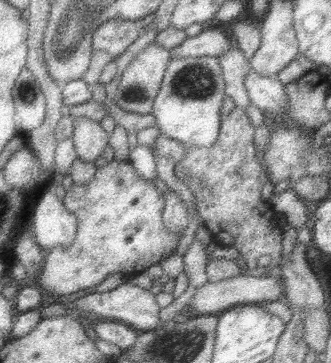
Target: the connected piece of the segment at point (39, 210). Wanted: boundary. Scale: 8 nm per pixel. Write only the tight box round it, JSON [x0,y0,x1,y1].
[30,185,76,253]

